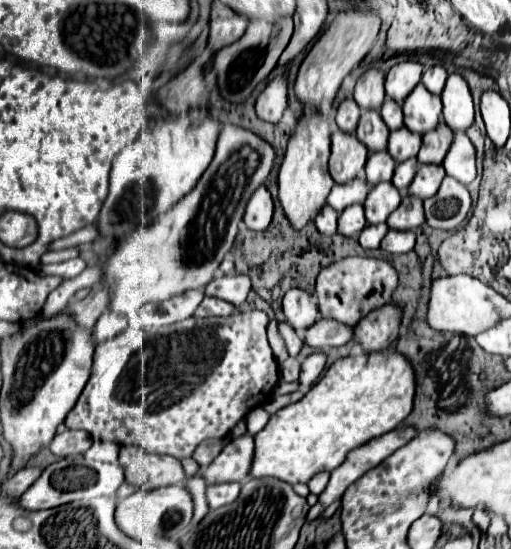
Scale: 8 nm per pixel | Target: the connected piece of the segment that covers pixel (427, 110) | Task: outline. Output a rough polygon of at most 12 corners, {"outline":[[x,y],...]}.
{"outline":[[421,84],[405,98],[405,126],[425,134],[441,120],[439,96]]}

